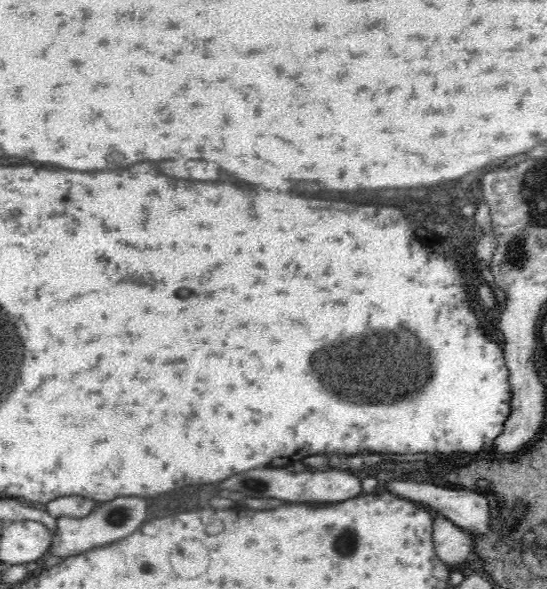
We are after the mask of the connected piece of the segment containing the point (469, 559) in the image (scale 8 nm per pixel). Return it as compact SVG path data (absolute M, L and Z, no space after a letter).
M433 513L433 533L432 540L434 541L434 548L436 549L439 559L455 573L461 567L473 567L475 563L479 562L479 557L475 553L475 544L471 540L471 536L465 533L460 527L457 527L451 520Z

